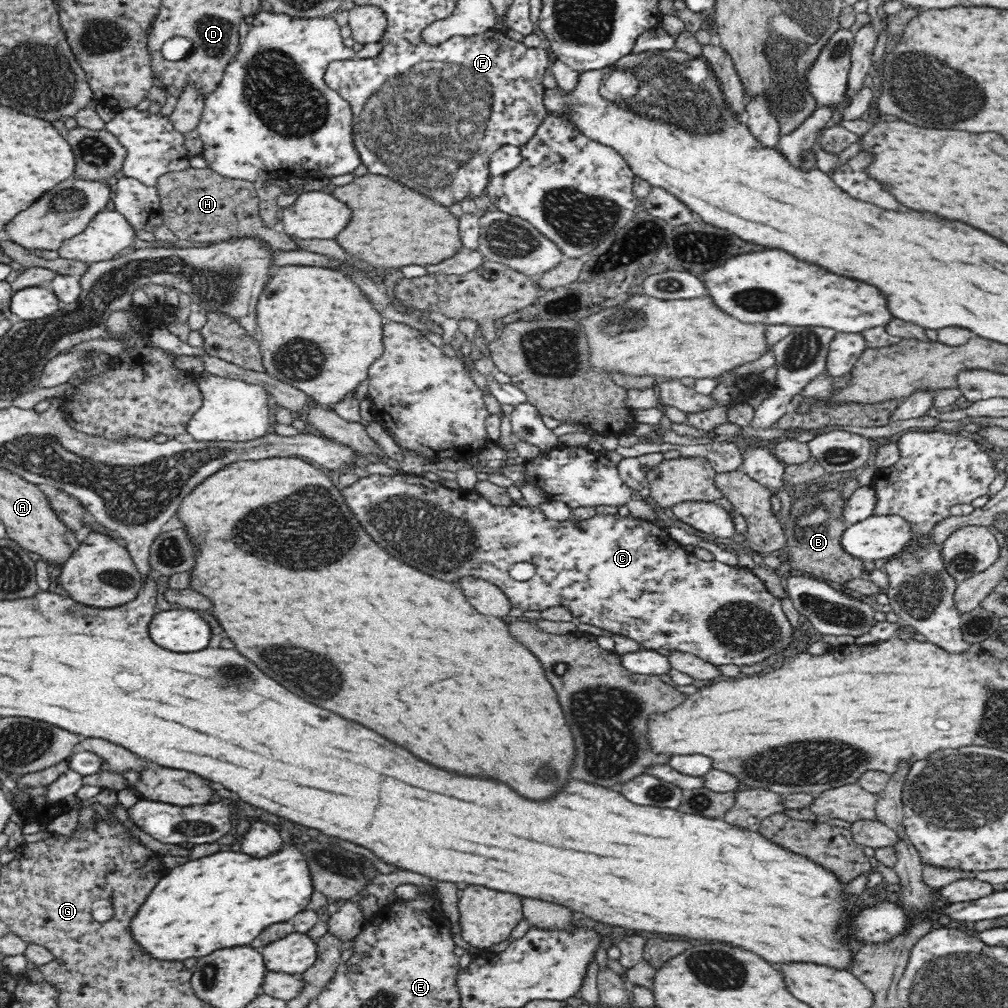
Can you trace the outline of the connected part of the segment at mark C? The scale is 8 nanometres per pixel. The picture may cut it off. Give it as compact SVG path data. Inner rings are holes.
M407 474L405 477L401 475L394 475L393 477L384 477L380 475L370 475L369 477L359 478L353 484L344 487L342 492L344 500L348 502L348 506L352 508L352 512L356 514L356 518L360 520L360 525L364 526L366 532L380 546L384 546L392 556L400 558L402 562L432 574L436 578L445 581L456 583L457 580L464 575L471 577L480 577L488 582L497 586L504 594L505 597L511 602L511 606L521 608L522 610L546 610L551 606L566 606L575 616L575 621L586 622L586 624L593 624L600 629L608 630L608 632L623 634L635 640L641 646L646 648L665 648L666 650L677 650L696 655L698 658L710 664L752 664L758 662L772 652L782 652L790 642L796 642L797 632L790 627L790 621L784 615L780 607L780 599L774 597L764 582L752 572L750 569L740 567L740 565L731 566L726 563L719 562L714 559L711 561L700 560L698 557L686 553L682 546L671 539L666 533L665 529L656 525L652 521L643 520L640 518L629 518L620 515L596 515L592 518L577 522L569 519L562 522L557 520L550 520L544 514L544 511L537 507L518 507L512 506L494 506L493 503L488 502L486 498L480 496L475 490L462 489L449 490L436 481L428 481L420 475ZM516 562L528 562L534 566L534 575L526 580L515 580L510 576L510 570Z

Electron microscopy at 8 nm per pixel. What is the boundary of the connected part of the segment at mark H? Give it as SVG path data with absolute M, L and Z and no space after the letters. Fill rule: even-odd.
M192 168L184 170L167 172L157 178L155 189L158 193L159 207L161 210L161 219L177 238L180 239L198 239L199 242L217 243L225 241L228 237L260 237L266 241L272 248L283 250L284 252L298 252L302 247L279 228L268 229L263 226L258 214L257 189L254 182L243 181L242 179L224 178L215 173L211 168Z

